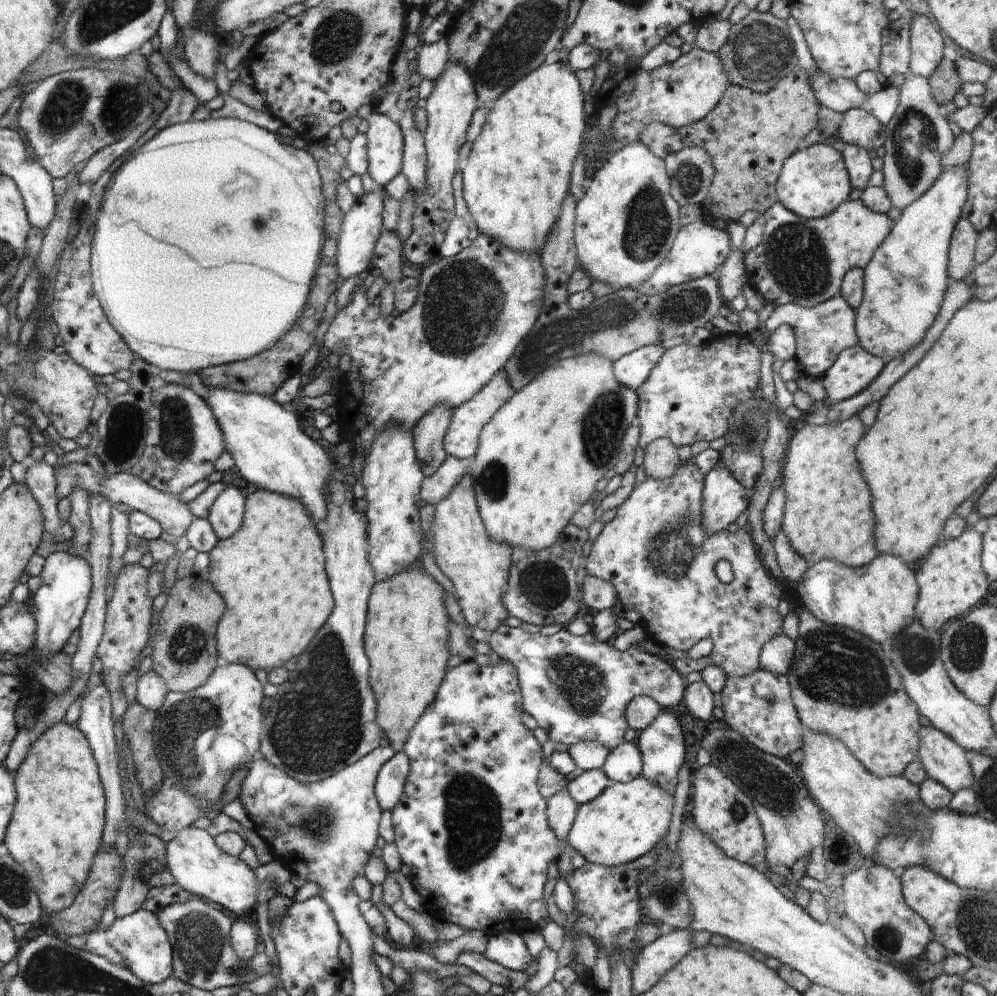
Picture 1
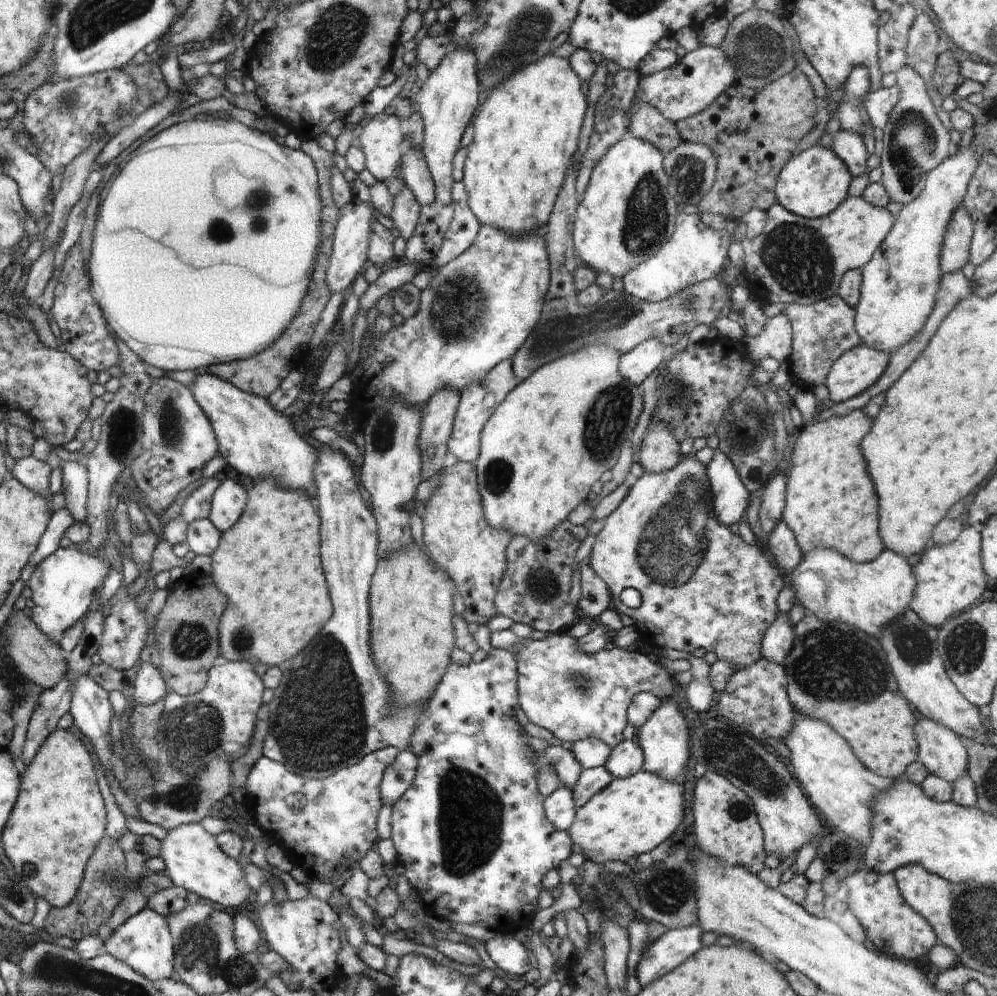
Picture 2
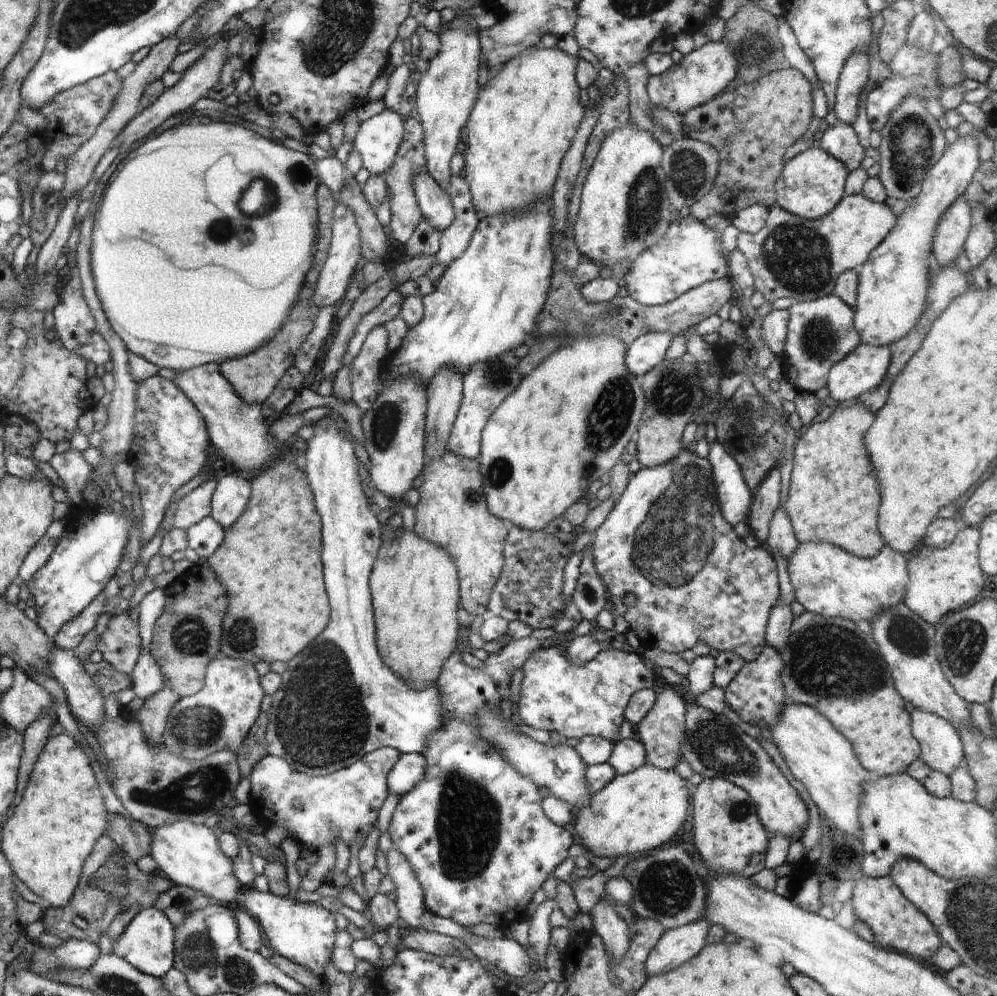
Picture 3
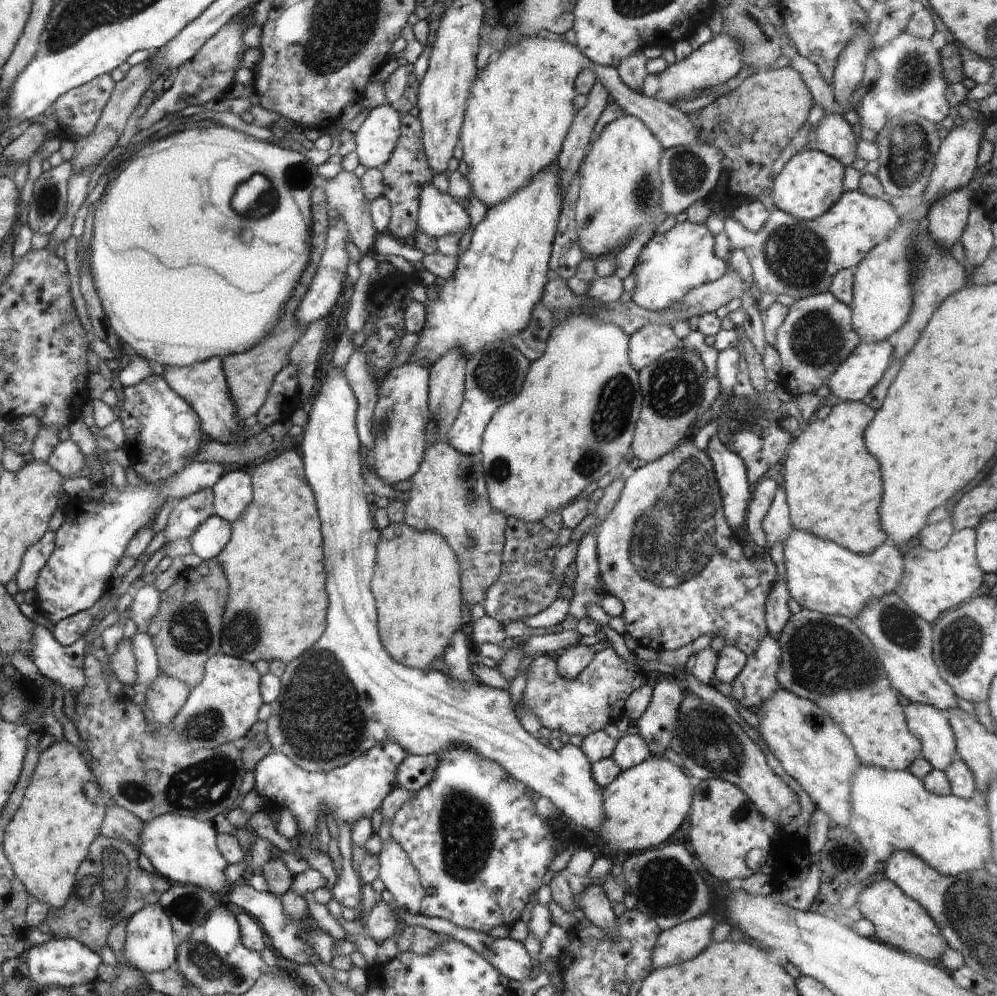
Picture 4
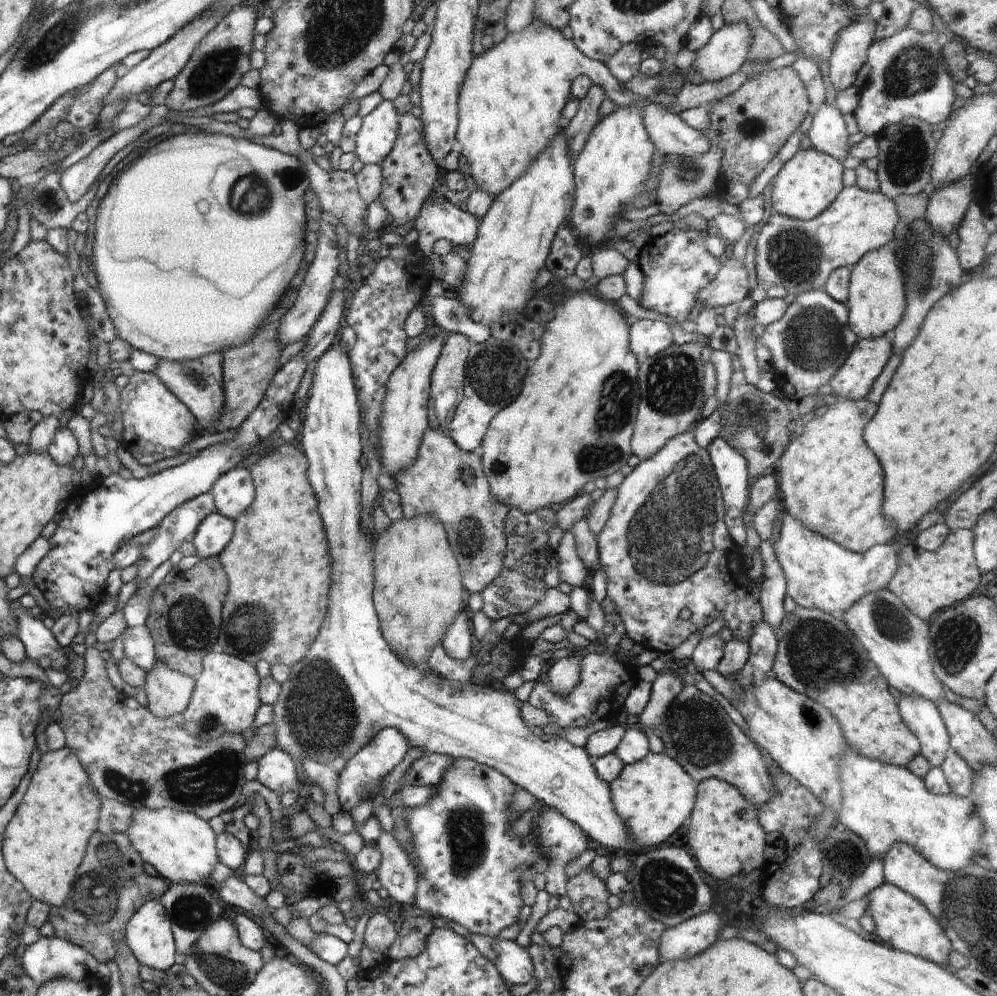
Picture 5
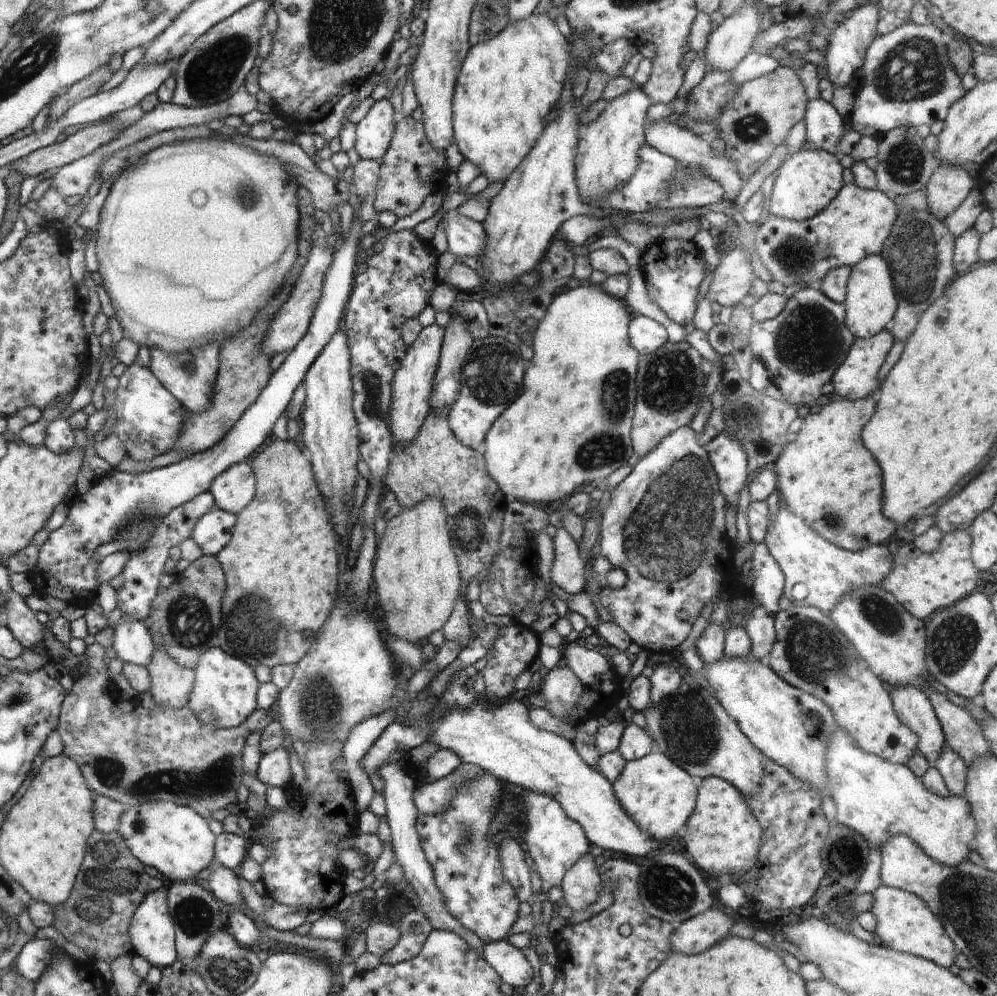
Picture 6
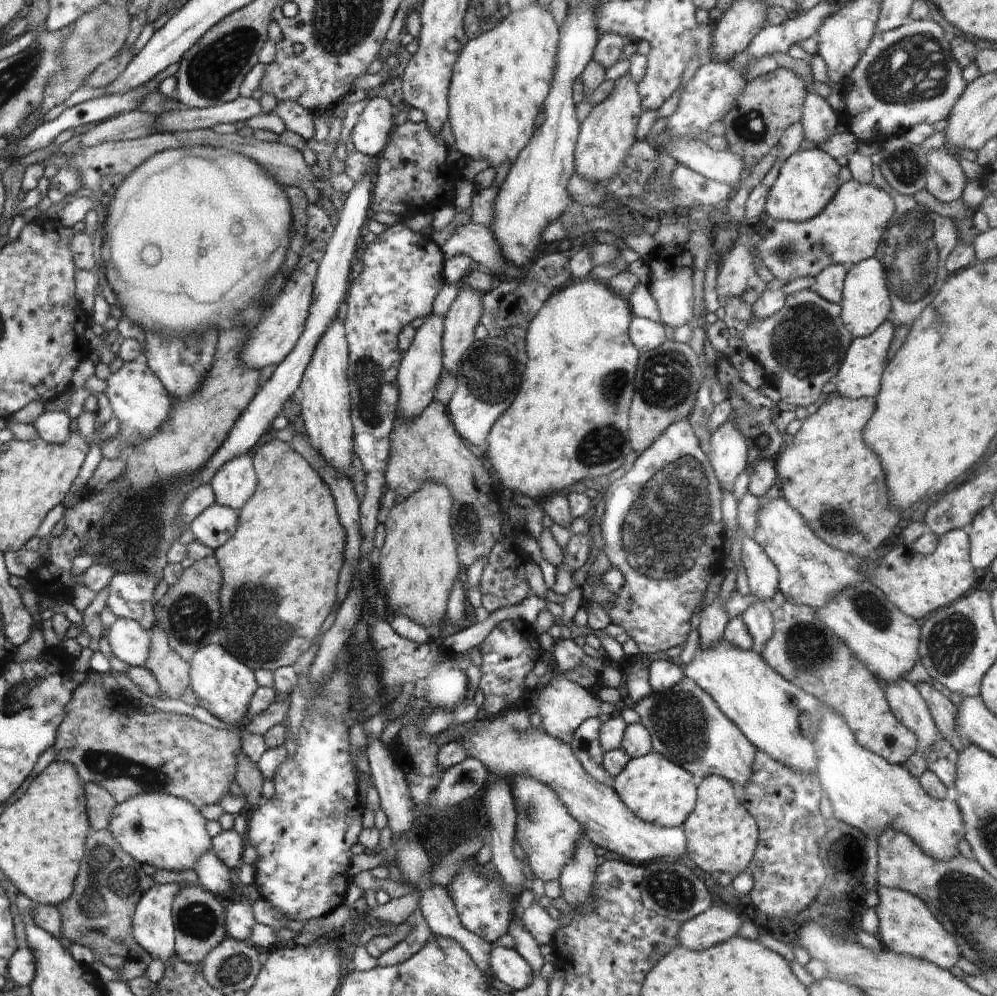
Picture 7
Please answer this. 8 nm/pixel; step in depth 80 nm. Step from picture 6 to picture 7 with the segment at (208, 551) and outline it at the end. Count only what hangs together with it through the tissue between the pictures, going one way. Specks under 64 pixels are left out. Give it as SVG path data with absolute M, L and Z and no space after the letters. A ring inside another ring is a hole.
M215 503L202 510L188 529L197 542L216 551L236 534L240 522L239 514L236 509Z

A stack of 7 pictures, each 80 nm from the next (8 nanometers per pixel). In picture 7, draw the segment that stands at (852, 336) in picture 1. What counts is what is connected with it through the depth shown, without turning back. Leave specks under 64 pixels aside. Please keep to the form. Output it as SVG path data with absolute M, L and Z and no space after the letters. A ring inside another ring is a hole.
M809 288L796 291L795 293L785 297L785 303L782 305L782 308L777 310L772 316L769 316L765 319L759 319L758 317L753 316L751 318L750 324L748 324L747 328L744 329L742 339L744 340L744 344L746 344L747 351L749 352L751 358L762 365L765 374L764 380L772 384L772 386L778 390L782 401L794 405L797 408L810 406L810 404L814 404L814 402L818 400L822 394L822 388L824 388L824 384L826 384L826 382L828 382L831 378L834 379L836 373L840 370L840 365L846 356L846 351L850 346L850 343L853 341L853 336L846 330L846 327L842 322L841 306L836 303L831 303L825 298L822 298L822 296L820 296L817 292L814 292L811 288Z

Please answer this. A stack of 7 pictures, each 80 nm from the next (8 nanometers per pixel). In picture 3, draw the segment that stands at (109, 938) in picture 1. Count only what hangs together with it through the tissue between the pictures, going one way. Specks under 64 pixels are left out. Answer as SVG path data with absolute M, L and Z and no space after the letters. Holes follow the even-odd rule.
M155 906L142 908L128 923L118 939L112 941L112 952L144 974L163 978L174 966L175 928L172 921ZM68 939L55 949L41 947L30 959L30 970L41 976L46 969L55 971L58 967L87 969L100 954L96 943L84 939Z

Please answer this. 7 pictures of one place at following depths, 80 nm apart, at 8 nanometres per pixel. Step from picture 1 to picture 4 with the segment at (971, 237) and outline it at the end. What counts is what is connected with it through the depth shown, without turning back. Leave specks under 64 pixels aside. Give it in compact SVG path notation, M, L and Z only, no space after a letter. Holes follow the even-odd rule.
M968 186L937 200L929 210L927 229L934 242L950 251L960 242L967 225L973 197Z

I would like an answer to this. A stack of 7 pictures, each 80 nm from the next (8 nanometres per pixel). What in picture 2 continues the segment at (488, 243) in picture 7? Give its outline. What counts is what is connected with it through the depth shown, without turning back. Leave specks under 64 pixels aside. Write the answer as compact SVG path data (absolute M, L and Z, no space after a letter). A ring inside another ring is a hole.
M410 148L402 160L402 179L414 194L420 206L432 206L436 200L436 188L428 171L423 152Z

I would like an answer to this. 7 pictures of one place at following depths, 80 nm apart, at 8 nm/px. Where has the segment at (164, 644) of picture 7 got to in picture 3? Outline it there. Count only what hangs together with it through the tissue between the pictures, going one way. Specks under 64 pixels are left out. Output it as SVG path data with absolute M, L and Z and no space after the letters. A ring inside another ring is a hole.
M164 686L140 704L136 718L142 724L144 736L153 742L154 746L161 745L168 718L180 698L182 696L172 686Z

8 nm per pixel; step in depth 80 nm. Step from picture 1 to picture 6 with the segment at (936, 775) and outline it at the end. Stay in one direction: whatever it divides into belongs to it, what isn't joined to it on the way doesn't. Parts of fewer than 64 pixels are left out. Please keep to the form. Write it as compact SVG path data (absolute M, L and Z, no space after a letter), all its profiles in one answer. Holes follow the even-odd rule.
M898 687L891 699L897 717L918 737L918 750L933 765L946 744L944 731L926 692L914 687Z

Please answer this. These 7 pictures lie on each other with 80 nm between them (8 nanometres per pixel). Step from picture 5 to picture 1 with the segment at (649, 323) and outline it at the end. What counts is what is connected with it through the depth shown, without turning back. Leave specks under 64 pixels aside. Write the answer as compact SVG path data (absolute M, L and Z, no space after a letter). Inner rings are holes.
M656 344L647 345L614 362L614 376L618 384L628 386L632 390L640 391L644 382L648 380L650 371L662 358L665 349Z

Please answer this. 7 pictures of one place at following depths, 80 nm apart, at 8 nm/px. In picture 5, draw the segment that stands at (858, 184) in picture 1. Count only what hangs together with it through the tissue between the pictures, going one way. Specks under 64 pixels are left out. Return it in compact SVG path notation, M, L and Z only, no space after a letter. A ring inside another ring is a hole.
M820 105L816 110L808 138L817 151L829 154L839 161L849 154L848 131L842 113L831 105Z

